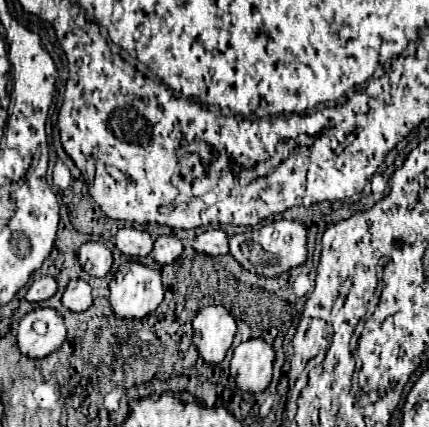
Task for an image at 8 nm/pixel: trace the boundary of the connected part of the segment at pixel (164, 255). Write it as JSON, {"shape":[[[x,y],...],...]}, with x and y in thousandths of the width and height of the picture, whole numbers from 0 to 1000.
{"shape":[[[368,555],[359,564],[354,597],[359,597],[359,611],[368,621],[392,621],[424,593],[424,583],[429,583],[429,574],[424,574],[420,560],[410,560],[410,555]]]}

